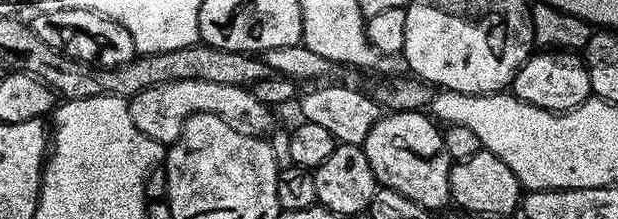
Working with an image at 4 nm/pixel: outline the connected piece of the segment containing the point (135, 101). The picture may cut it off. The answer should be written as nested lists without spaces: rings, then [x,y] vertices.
[[[199,79],[173,80],[166,85],[156,85],[130,98],[129,110],[135,127],[149,137],[170,145],[177,141],[187,118],[193,113],[210,113],[225,118],[243,135],[265,137],[273,129],[274,110],[255,99],[252,88],[227,83],[207,83]]]

